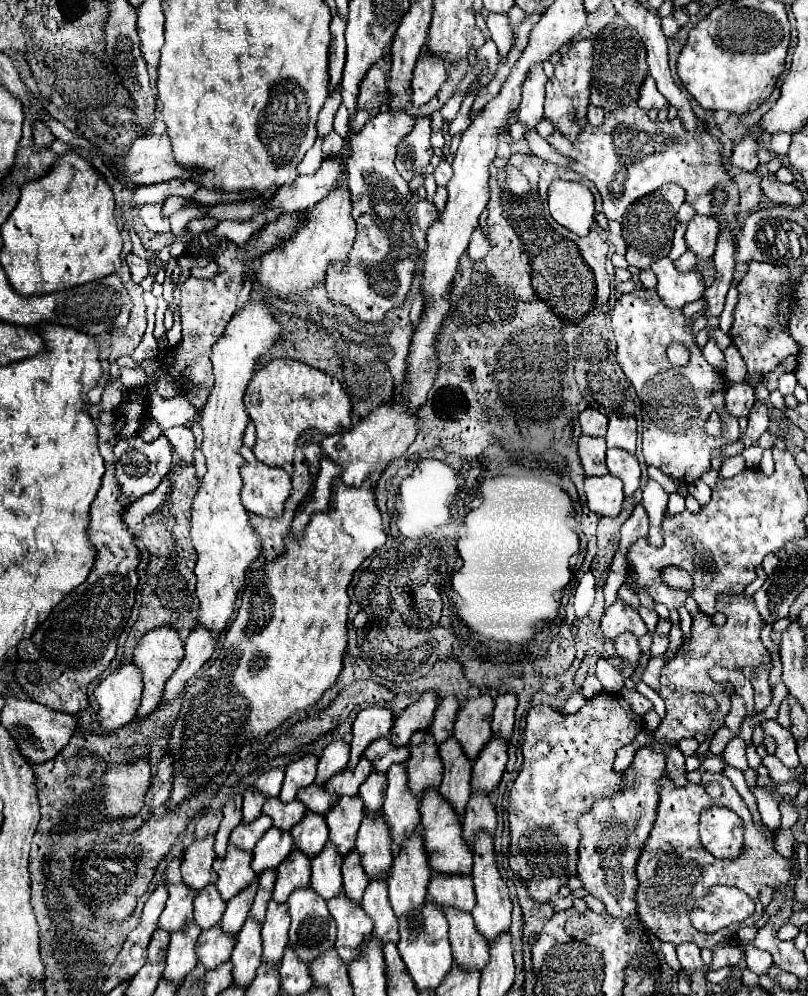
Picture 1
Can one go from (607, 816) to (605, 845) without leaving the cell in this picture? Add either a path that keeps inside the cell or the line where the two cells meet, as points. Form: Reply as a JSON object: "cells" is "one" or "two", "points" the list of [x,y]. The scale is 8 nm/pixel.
{"cells":"one","points":[[610,832]]}

